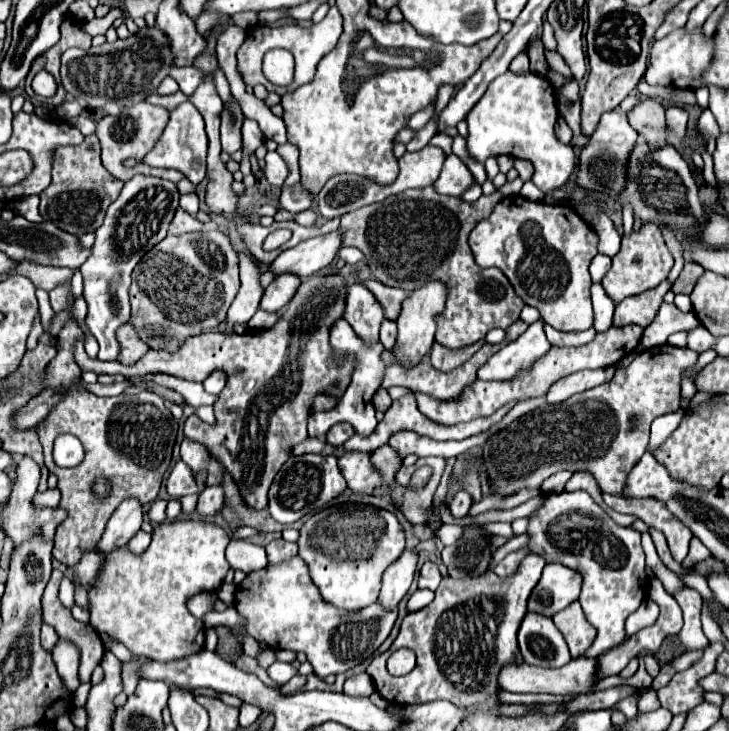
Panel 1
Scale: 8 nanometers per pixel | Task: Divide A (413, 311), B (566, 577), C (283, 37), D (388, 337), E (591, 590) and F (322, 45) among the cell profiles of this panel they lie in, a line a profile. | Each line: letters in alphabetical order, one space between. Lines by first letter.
A
B
C F
D
E

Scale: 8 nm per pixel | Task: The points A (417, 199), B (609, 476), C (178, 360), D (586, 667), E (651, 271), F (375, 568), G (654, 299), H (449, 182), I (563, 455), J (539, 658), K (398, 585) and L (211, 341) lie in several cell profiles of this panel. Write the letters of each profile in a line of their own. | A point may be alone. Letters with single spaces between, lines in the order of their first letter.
A
B I
C L
D
E
F
G
H
J
K

